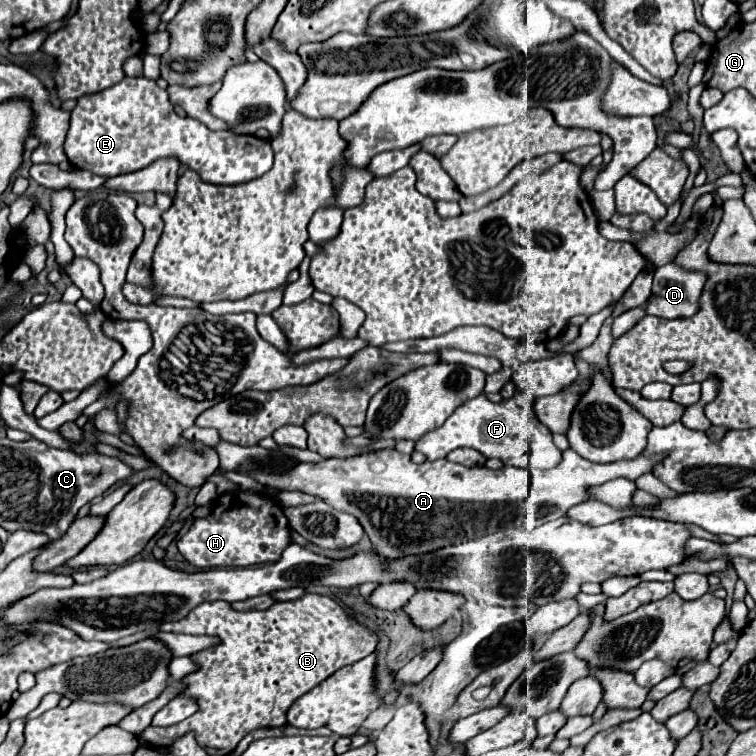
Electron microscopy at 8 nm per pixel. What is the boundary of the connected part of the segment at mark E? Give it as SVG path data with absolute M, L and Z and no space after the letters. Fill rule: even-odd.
M125 76L119 84L115 84L115 86L111 86L111 88L105 88L105 90L101 90L101 92L91 94L91 96L81 96L81 98L77 98L77 106L75 106L73 112L71 112L71 128L69 128L67 138L65 138L65 154L67 154L69 162L73 164L73 168L89 170L89 172L93 172L93 174L97 174L97 176L105 176L105 178L119 176L119 174L125 174L125 172L137 172L137 170L141 170L141 168L147 168L149 164L153 164L153 162L159 160L159 158L177 158L177 160L179 160L181 164L185 164L189 170L195 170L195 172L201 176L203 182L217 184L217 186L225 186L225 184L243 184L243 182L255 180L255 178L263 176L265 172L269 172L271 166L273 166L273 150L271 150L269 140L261 140L261 138L257 138L257 136L233 136L231 132L225 132L225 130L213 132L213 130L209 130L205 124L201 124L201 122L195 120L195 118L189 118L189 116L181 118L181 116L173 110L173 104L169 102L167 92L165 92L163 88L159 88L159 86L155 84L155 80L149 80L149 78L145 78L145 76L141 76L141 78L129 78L129 76Z

